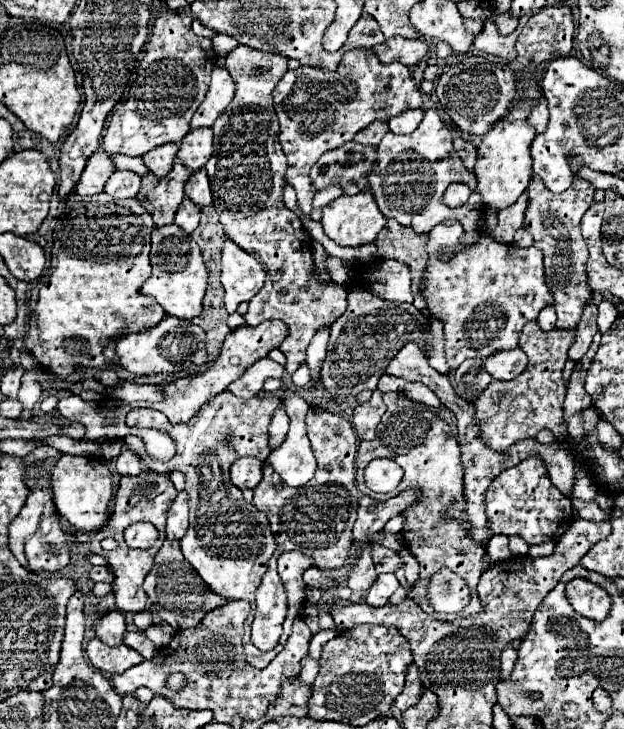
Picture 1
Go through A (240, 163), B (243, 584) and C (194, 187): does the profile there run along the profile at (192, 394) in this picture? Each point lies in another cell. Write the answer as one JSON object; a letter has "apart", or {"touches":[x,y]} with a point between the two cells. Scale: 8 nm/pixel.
{"A":{"touches":[273,319]},"B":{"touches":[192,416]},"C":"apart"}

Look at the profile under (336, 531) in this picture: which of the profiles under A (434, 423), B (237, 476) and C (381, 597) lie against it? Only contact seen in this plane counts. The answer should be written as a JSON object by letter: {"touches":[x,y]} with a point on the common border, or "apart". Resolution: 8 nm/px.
{"A":{"touches":[355,460]},"B":{"touches":[262,475]},"C":"apart"}

